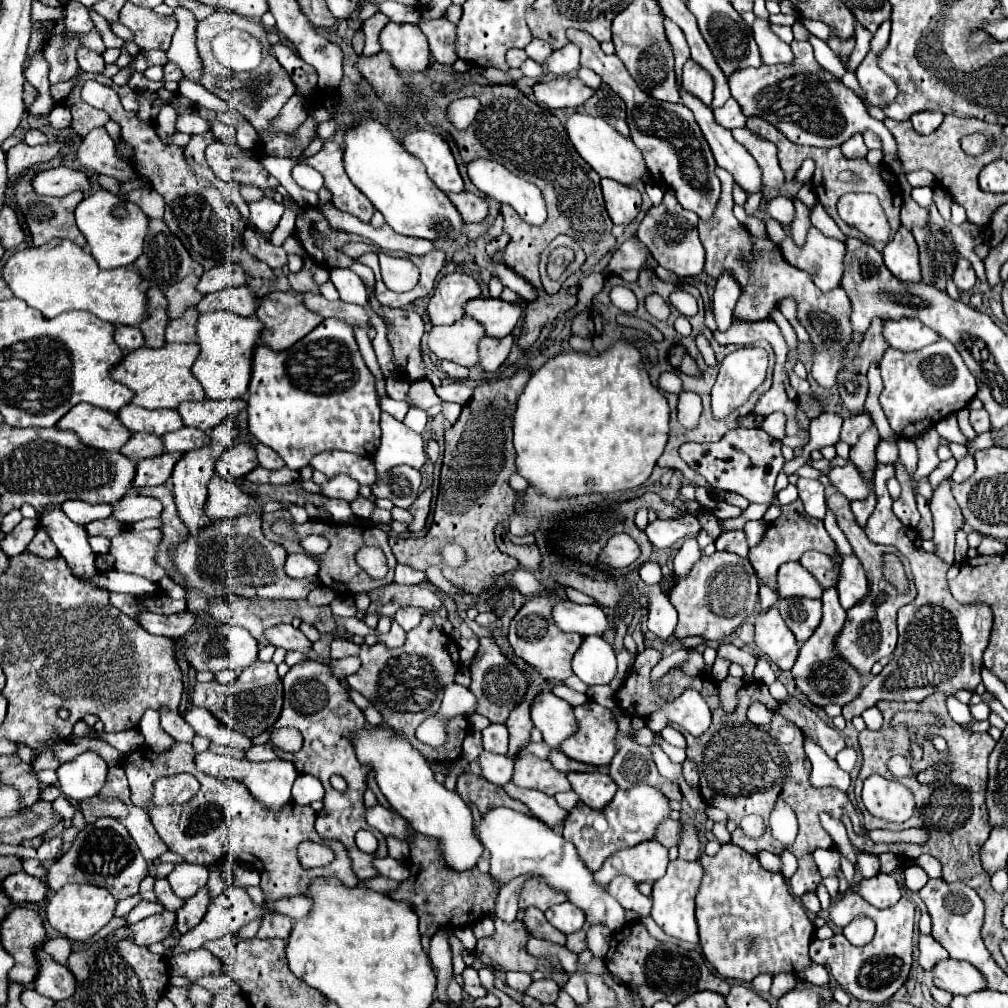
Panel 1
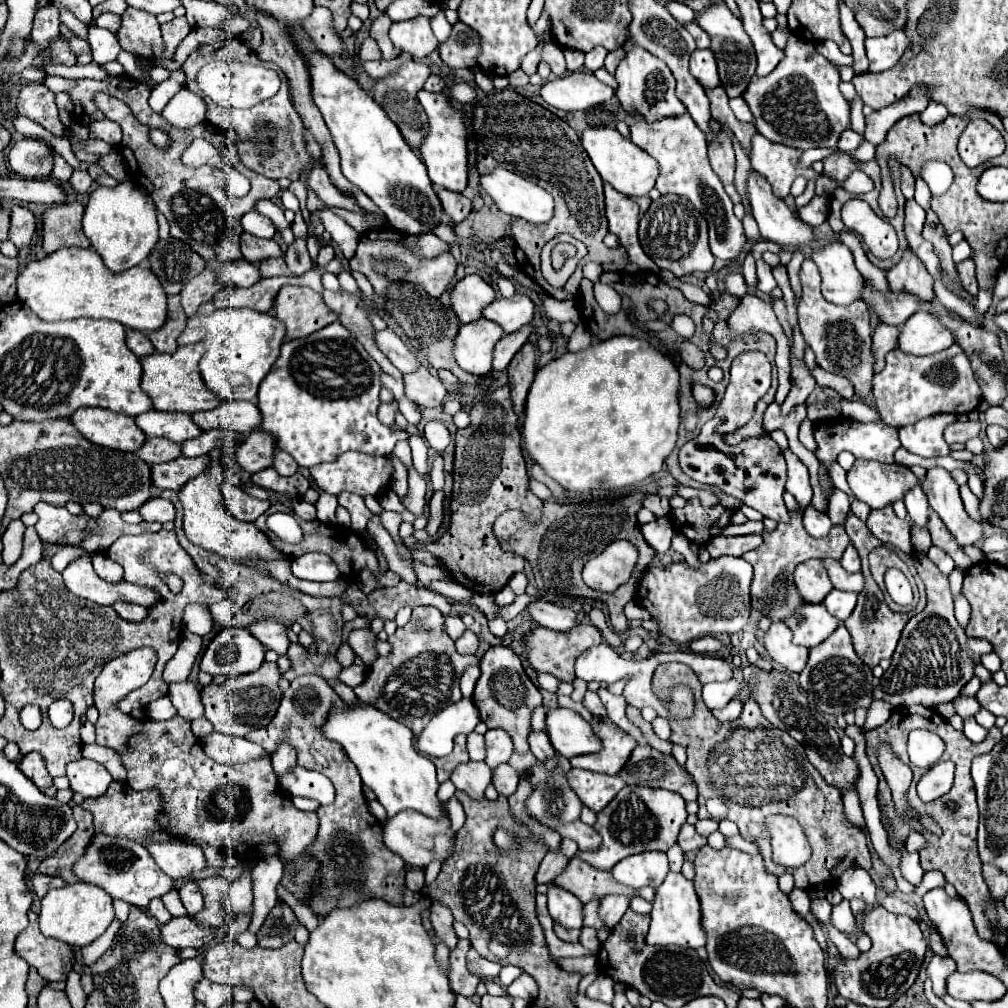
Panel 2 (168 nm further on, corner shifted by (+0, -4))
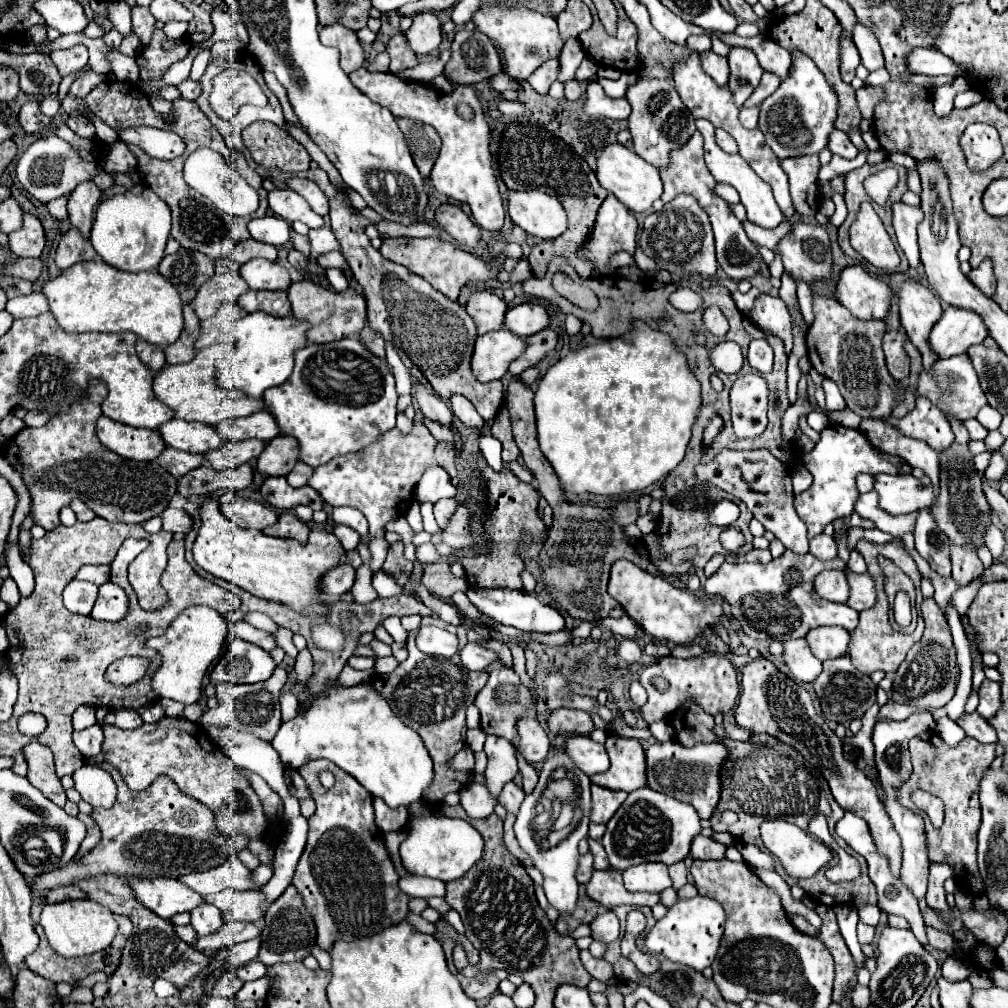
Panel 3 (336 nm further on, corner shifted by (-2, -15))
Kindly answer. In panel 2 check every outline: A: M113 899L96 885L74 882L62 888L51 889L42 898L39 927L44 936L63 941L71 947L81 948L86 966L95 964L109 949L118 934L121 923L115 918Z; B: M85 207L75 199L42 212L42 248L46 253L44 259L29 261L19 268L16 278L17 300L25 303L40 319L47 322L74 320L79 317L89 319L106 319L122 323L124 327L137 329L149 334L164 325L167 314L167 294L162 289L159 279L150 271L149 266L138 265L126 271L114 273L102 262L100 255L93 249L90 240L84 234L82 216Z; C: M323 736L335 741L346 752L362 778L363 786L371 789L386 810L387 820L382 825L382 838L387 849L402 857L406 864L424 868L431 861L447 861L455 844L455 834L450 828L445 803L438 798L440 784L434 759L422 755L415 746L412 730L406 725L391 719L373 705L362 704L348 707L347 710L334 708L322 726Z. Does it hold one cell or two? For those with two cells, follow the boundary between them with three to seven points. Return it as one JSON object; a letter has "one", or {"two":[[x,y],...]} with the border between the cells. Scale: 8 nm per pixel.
{"A":{"two":[[114,917],[104,932],[81,948]]},"B":{"two":[[91,246],[62,245],[46,254]]},"C":{"two":[[446,816],[432,818],[412,808],[401,808],[396,814],[387,818]]}}

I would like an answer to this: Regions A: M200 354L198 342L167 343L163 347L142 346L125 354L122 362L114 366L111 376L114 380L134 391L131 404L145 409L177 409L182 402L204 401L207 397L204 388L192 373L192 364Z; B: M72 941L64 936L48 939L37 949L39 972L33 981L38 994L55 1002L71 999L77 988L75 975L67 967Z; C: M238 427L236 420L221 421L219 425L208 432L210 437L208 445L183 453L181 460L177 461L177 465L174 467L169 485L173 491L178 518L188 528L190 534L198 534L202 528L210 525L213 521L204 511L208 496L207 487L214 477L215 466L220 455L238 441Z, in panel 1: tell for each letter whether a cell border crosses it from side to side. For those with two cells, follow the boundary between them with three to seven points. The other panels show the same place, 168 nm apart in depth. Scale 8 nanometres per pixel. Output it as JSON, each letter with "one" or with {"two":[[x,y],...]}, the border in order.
{"A":"one","B":{"two":[[42,946],[43,950],[56,962],[66,966]]},"C":"one"}

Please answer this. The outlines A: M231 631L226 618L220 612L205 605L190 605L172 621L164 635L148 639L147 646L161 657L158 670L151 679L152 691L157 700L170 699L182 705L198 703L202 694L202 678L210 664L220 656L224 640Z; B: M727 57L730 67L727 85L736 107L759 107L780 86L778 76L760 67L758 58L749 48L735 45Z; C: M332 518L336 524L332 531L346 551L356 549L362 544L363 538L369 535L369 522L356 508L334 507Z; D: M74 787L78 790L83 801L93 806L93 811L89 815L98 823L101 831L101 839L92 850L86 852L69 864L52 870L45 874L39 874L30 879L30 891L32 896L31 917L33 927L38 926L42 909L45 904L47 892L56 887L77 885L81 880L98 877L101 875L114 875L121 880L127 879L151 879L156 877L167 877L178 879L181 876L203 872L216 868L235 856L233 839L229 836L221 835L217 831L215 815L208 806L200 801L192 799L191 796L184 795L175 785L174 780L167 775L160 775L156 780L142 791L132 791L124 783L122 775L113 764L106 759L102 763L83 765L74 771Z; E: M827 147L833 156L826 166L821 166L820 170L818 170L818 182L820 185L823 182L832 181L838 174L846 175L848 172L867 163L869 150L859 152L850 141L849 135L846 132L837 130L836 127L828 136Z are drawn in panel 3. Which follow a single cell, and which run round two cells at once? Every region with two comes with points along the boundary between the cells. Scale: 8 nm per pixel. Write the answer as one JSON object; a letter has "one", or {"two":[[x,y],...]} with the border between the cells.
{"A":"one","B":{"two":[[765,71],[760,76],[757,86],[745,100],[743,106]]},"C":{"two":[[336,525],[341,523],[351,527],[362,539]]},"D":{"two":[[95,763],[111,776],[116,787],[116,798],[110,807],[93,808]]},"E":{"two":[[859,152],[855,157],[848,160],[835,153],[833,154]]}}

